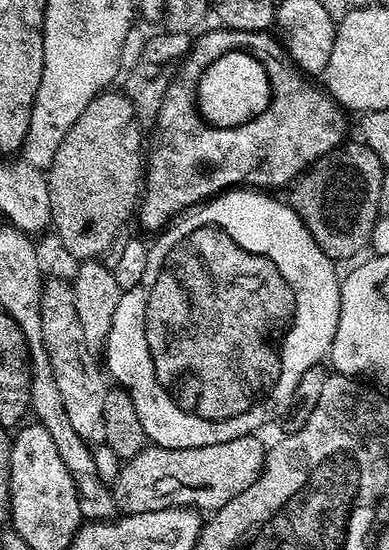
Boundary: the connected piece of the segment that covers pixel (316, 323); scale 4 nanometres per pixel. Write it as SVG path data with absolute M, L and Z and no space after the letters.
M248 187L229 189L203 202L175 223L169 224L157 237L160 238L156 242L151 242L141 282L120 294L118 311L114 311L114 323L110 326L108 341L102 350L107 376L111 380L113 377L116 380L113 382L126 390L130 399L134 399L138 419L142 419L142 428L149 442L167 449L206 447L210 443L226 443L226 439L255 434L255 429L270 424L275 417L283 418L292 406L298 379L302 379L310 367L321 364L332 350L334 335L338 331L342 280L341 274L336 274L337 262L328 257L318 243L314 243L314 235L310 235L305 223L287 200L279 201L276 195L264 191L253 192Z

